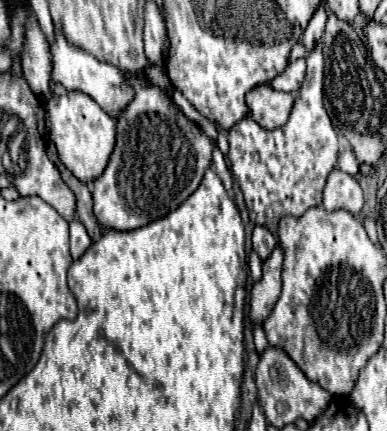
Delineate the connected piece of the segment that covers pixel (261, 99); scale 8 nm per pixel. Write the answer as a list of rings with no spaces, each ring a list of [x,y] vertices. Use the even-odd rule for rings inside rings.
[[[262,84],[246,96],[246,102],[250,106],[250,116],[260,126],[272,130],[286,124],[296,96],[298,94],[294,92],[276,92],[274,88],[268,88],[268,84]]]

